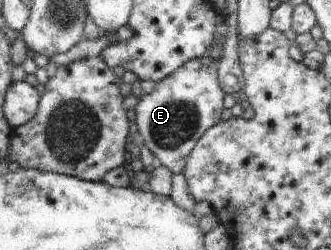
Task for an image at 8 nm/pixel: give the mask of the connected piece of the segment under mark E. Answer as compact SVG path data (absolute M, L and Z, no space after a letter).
M217 16L217 35L211 49L217 44L221 46L219 58L210 57L209 50L205 56L187 62L173 76L158 82L151 93L145 93L137 105L136 123L145 144L153 152L157 163L167 166L175 174L184 174L187 162L190 161L199 141L214 126L224 121L226 90L223 90L220 81L219 65L225 58L224 45L228 32L226 20Z

